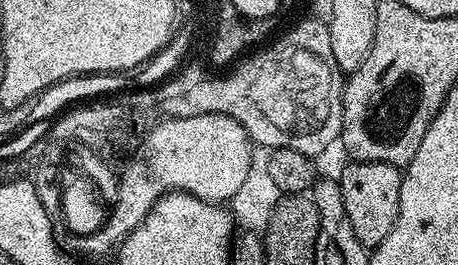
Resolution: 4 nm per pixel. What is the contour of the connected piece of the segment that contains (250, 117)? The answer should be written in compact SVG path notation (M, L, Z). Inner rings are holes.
M305 19L302 23L295 24L286 35L279 36L270 47L259 50L254 50L250 59L242 58L228 72L224 82L206 81L201 83L201 87L193 87L193 91L201 95L201 111L206 115L226 115L239 121L250 140L257 145L262 143L265 149L282 147L317 157L320 151L325 151L332 143L338 142L343 117L343 72L335 61L335 53L331 53L328 22Z

